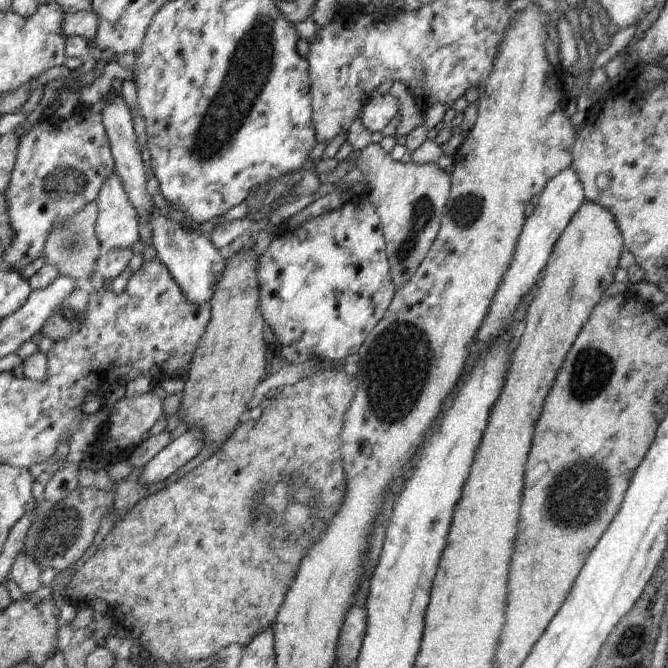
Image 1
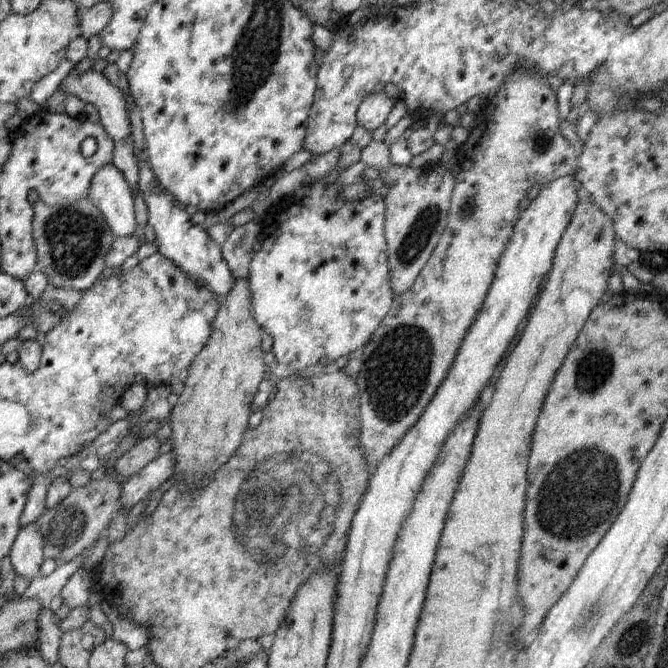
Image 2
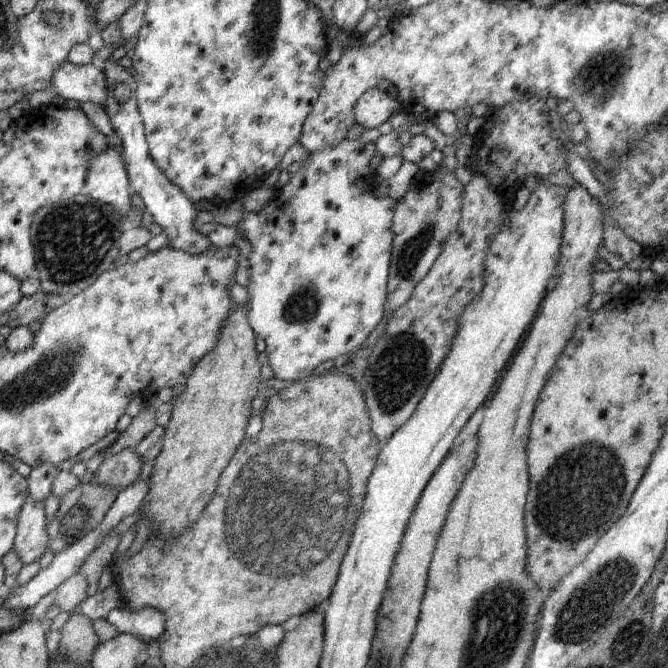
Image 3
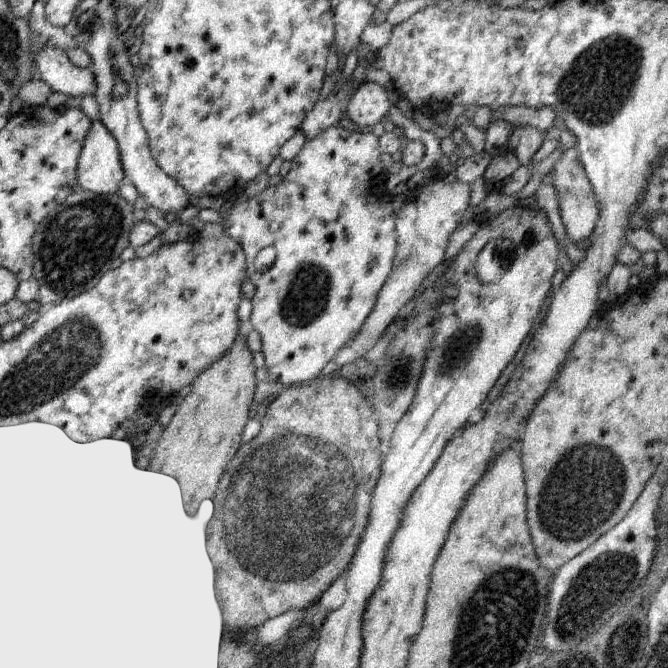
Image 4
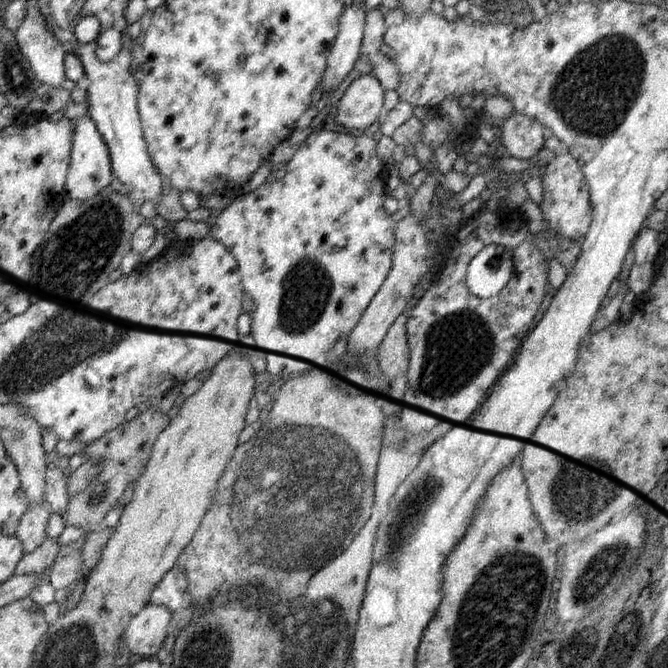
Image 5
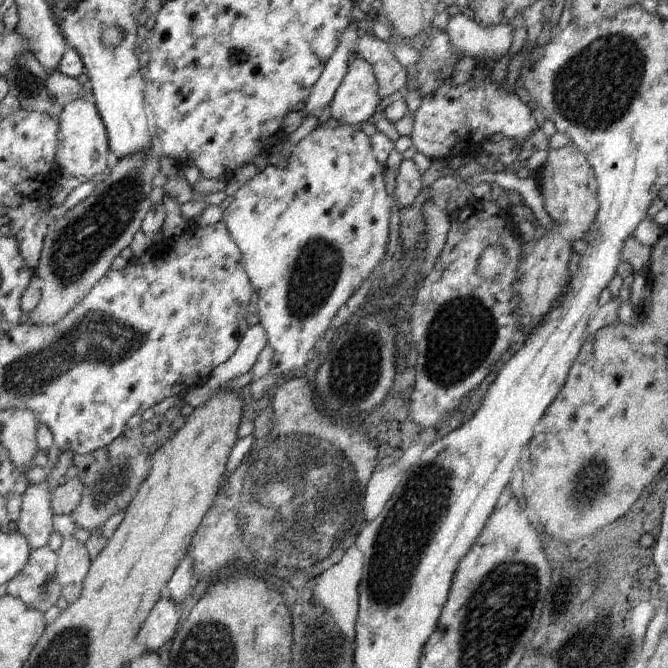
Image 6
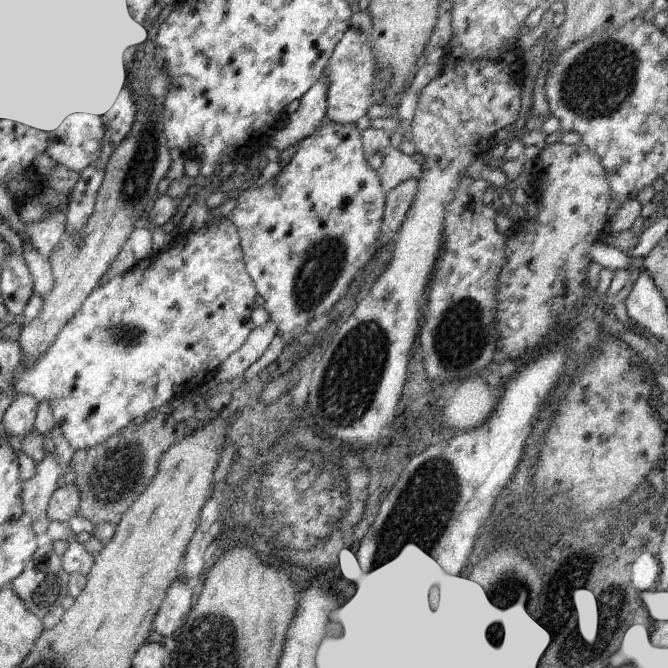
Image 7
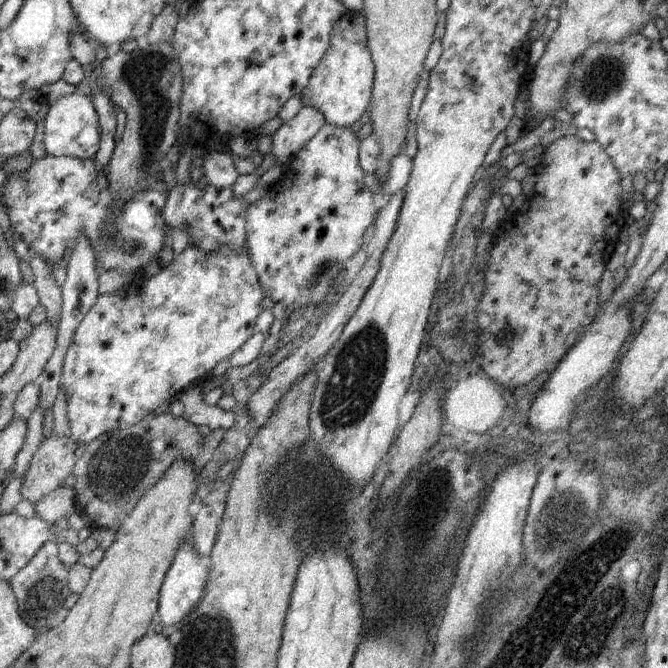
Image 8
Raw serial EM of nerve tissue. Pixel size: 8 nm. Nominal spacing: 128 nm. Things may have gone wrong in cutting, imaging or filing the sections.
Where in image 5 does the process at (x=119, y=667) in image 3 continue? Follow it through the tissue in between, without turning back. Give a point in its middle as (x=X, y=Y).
(x=148, y=633)

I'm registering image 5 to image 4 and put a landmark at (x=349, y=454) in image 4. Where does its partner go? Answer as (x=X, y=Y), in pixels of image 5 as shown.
(x=352, y=445)

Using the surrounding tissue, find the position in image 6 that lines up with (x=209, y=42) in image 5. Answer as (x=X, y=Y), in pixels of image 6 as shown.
(x=212, y=35)

